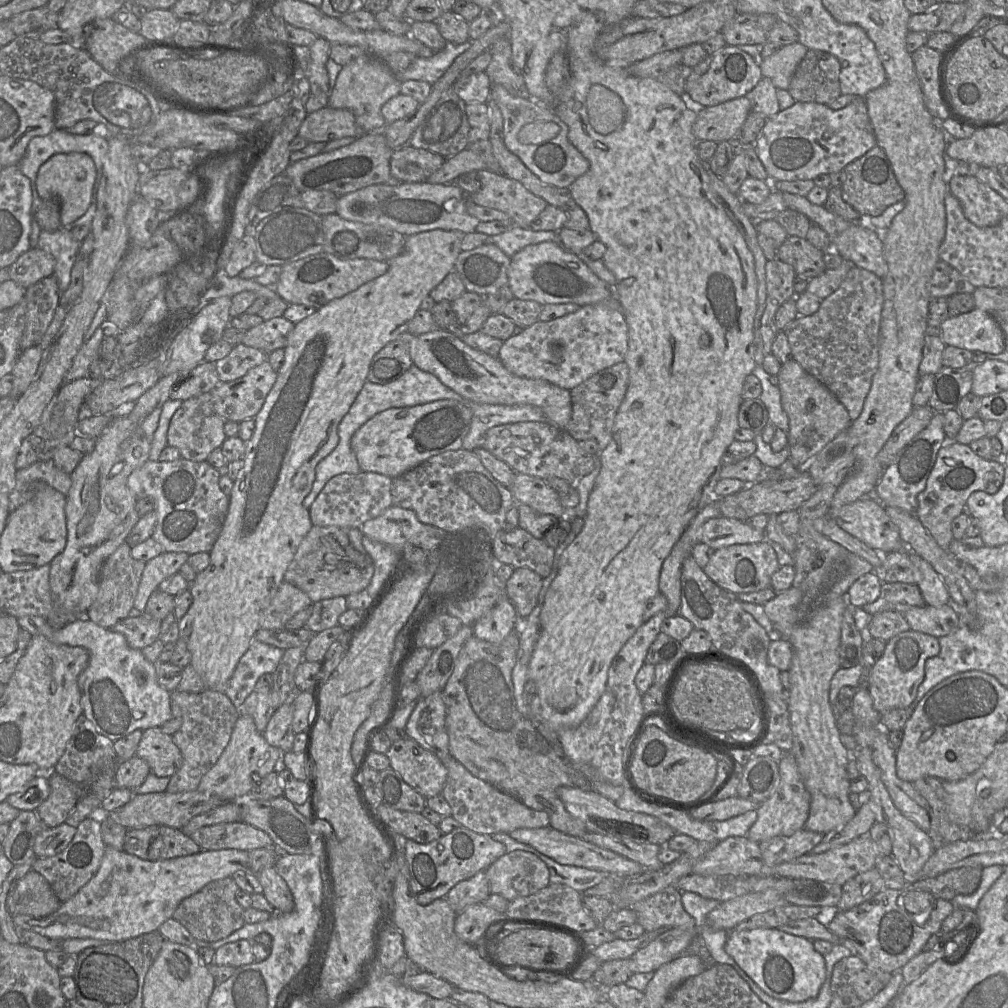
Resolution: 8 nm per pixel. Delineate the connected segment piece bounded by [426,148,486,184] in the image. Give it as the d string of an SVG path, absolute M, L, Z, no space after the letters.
M466 148L458 154L447 158L444 164L426 182L432 184L456 183L456 179L460 175L485 168L483 160L476 153Z

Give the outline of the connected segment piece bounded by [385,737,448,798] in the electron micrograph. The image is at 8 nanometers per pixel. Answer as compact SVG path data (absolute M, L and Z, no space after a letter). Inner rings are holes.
M407 737L392 742L385 755L390 761L390 768L423 797L429 798L442 793L448 774L446 767L435 754L424 749L415 740Z

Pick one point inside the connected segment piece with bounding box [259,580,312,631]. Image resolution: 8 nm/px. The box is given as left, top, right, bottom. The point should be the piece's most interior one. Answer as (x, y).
(288, 600)

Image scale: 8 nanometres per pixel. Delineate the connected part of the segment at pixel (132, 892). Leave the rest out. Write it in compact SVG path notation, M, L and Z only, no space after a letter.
M106 846L95 875L54 913L42 918L24 914L11 916L16 926L57 941L73 938L124 941L158 930L163 922L173 918L182 900L209 882L249 870L248 851L201 850L188 856L150 861Z

